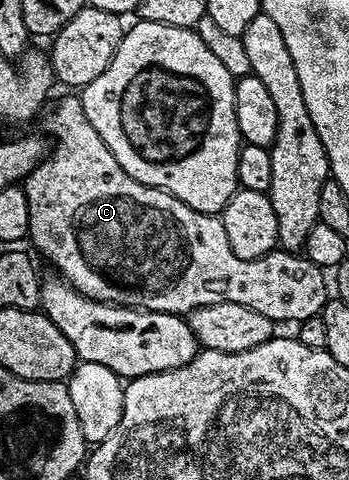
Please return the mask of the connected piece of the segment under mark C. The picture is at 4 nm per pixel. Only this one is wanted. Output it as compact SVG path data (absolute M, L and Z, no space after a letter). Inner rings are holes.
M75 94L67 95L71 96L61 97L55 105L52 103L46 109L48 112L47 117L45 117L46 112L42 117L42 120L44 119L42 131L53 141L53 147L50 149L47 159L42 160L28 174L26 180L22 181L21 187L29 202L29 230L27 231L29 244L32 244L59 271L56 273L71 287L76 288L82 296L88 296L90 300L100 300L106 304L120 304L122 308L138 308L144 312L190 314L195 308L213 306L217 302L237 302L237 306L249 306L249 310L257 310L257 314L265 314L265 318L276 322L282 322L282 320L300 322L322 313L329 299L329 280L328 277L327 280L323 277L326 276L324 269L318 268L313 261L307 259L306 255L282 250L276 250L252 260L237 258L237 254L233 254L233 246L229 246L225 226L218 215L193 210L173 194L129 178L129 174L125 174L125 170L121 170L117 158L113 158L109 146L105 146L105 142L101 142L101 134L97 134L97 130L93 130L93 126L89 122L89 118L85 118L82 99Z

